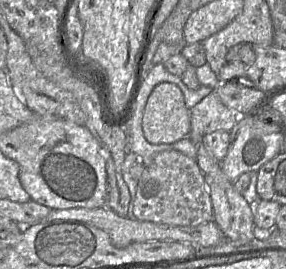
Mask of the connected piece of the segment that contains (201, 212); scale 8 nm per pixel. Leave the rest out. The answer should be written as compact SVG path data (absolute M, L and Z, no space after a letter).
M166 150L158 153L152 163L145 167L137 182L132 208L128 207L127 217L142 222L174 226L197 226L213 220L210 194L196 160L176 150Z

